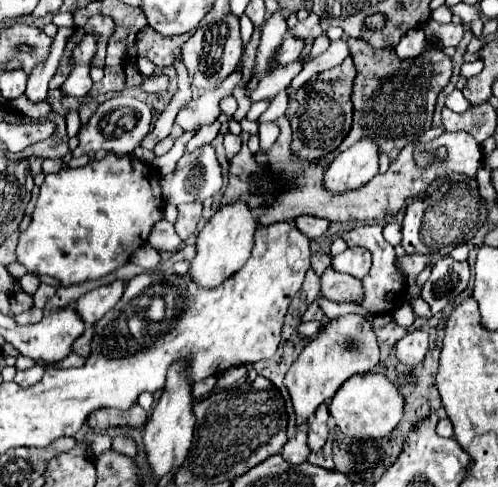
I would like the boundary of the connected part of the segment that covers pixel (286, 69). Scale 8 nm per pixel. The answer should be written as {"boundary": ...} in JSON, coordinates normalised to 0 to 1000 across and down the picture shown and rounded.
{"boundary":[[[612,82],[612,99],[608,99],[608,107],[600,111],[600,119],[596,119],[592,127],[584,127],[580,136],[560,136],[560,140],[548,144],[544,152],[524,156],[512,189],[504,189],[500,205],[504,205],[504,209],[512,209],[512,205],[532,205],[532,201],[544,205],[544,201],[552,201],[556,189],[572,185],[572,181],[580,177],[580,168],[608,144],[608,123],[616,119],[624,94],[629,94],[629,82]]]}

